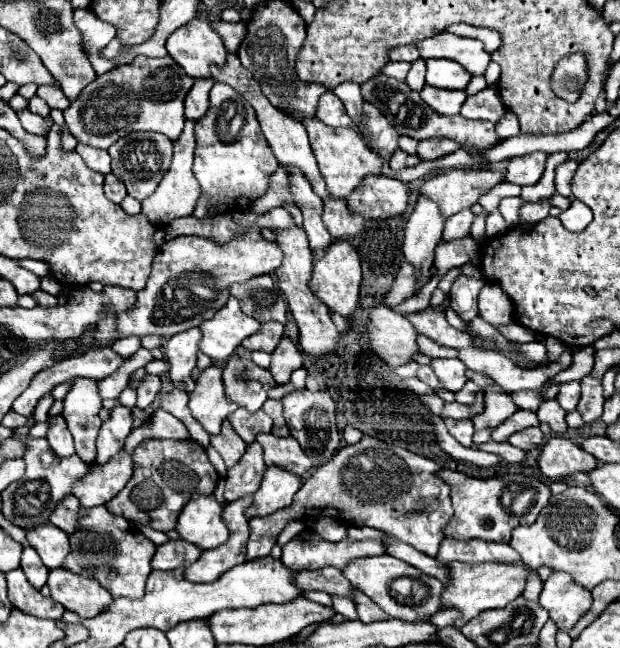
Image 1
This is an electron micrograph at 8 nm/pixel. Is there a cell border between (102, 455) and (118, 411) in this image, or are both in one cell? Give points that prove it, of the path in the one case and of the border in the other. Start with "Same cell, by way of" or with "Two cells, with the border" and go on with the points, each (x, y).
Same cell, by way of (104, 428), (111, 424)

